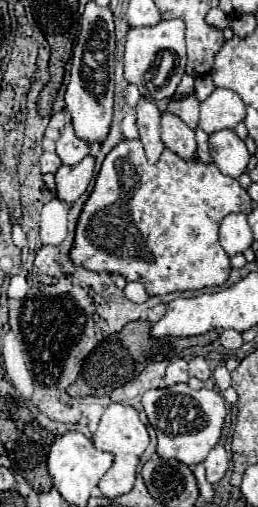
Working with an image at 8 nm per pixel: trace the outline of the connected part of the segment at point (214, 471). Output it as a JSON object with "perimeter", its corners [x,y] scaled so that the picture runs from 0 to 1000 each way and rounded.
{"perimeter":[[[837,878],[814,897],[791,905],[791,921],[798,921],[798,945],[806,953],[837,953],[868,941],[876,925],[884,925],[884,893],[860,878]]]}

